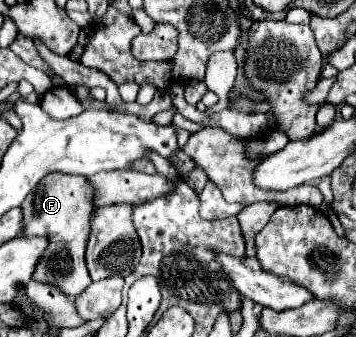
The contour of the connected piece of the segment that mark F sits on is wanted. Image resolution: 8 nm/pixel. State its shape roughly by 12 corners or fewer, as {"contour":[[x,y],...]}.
{"contour":[[52,172],[22,202],[24,236],[50,238],[34,280],[78,296],[90,184]]}

